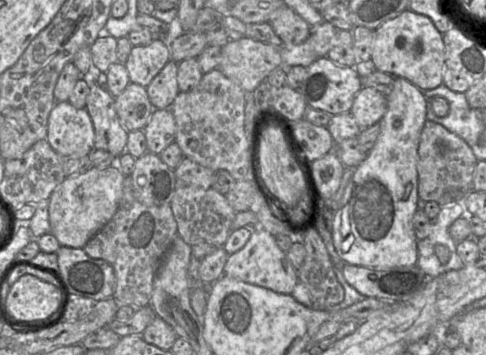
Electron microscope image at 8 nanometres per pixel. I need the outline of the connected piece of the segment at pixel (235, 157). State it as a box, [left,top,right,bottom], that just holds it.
[171,68,251,181]

